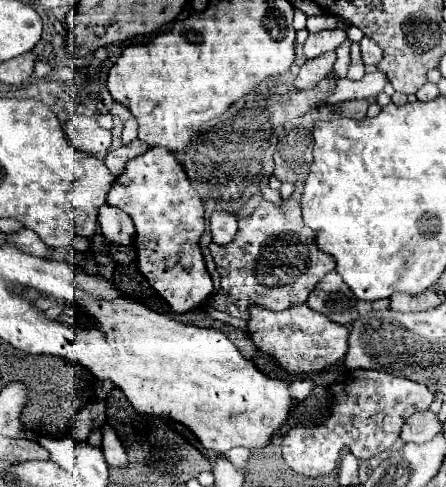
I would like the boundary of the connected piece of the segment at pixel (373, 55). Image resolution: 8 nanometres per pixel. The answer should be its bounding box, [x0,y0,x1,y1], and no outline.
[360,36,384,66]

